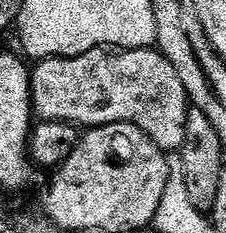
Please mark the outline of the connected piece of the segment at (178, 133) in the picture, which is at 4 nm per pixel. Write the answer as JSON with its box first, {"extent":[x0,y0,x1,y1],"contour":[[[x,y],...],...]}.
{"extent":[29,48,190,152],"contour":[[[102,48],[83,52],[74,58],[42,58],[32,67],[29,87],[33,93],[33,113],[43,122],[72,122],[78,128],[107,124],[131,124],[166,152],[180,151],[187,137],[190,100],[185,94],[179,72],[156,48],[118,50]]]}

